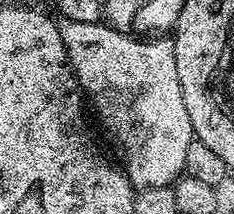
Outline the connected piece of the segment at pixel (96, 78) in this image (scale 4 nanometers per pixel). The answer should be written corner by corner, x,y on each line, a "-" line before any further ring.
70,19
59,30
78,85
120,154
131,186
136,190
170,186
184,172
185,153
194,140
177,79
173,37
139,38
101,21

